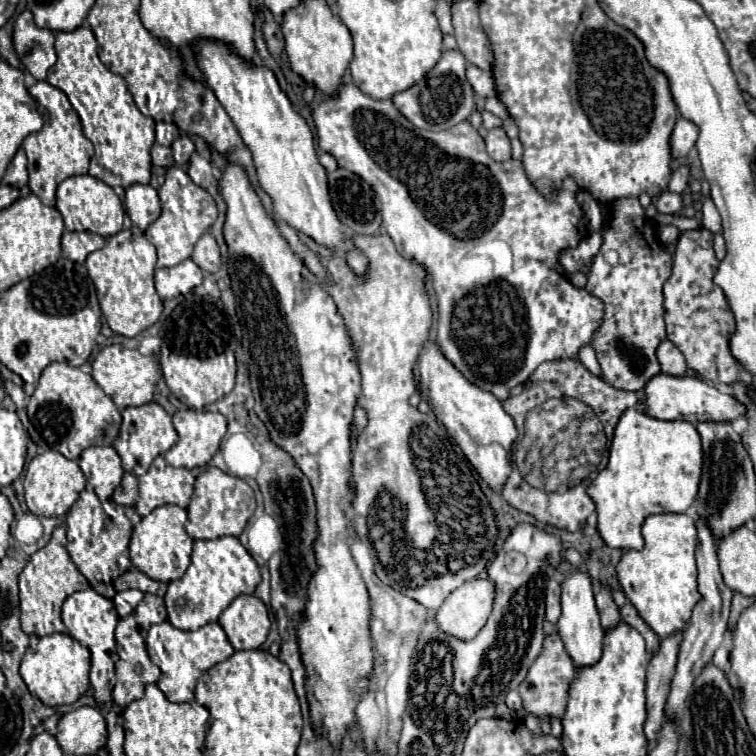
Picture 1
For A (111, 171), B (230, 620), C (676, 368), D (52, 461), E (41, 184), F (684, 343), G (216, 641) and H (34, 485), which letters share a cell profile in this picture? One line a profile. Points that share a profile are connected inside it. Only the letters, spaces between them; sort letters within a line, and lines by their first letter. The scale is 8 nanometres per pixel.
A
B
C
D H
E
F
G

